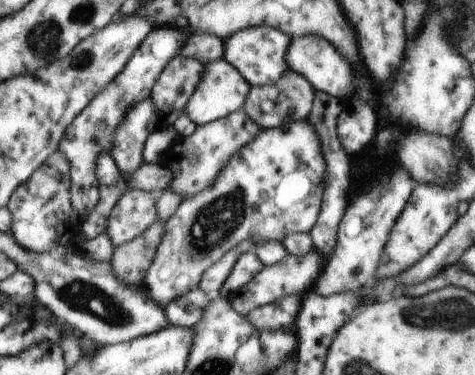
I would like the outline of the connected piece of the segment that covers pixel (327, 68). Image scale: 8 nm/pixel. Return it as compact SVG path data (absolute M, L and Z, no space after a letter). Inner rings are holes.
M318 36L295 37L285 55L285 64L288 70L301 74L306 81L309 81L315 91L320 90L340 101L345 101L352 96L355 88L354 81L352 81L352 69L332 47L333 45L330 45L328 41L324 41Z

